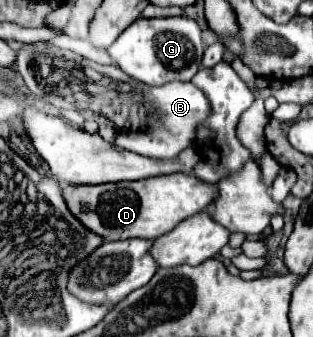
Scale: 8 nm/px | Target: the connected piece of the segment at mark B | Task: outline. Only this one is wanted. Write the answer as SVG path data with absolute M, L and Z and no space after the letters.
M180 81L166 83L166 85L154 87L154 89L146 86L144 94L150 94L152 103L158 107L158 115L147 125L146 133L143 133L143 130L138 133L116 131L108 119L104 123L104 128L99 129L99 133L108 141L114 139L113 143L116 146L118 146L118 136L120 136L120 139L123 140L120 147L139 155L148 155L152 159L172 159L182 149L186 149L194 143L194 129L198 129L198 121L204 121L210 115L210 103L206 101L206 95L196 85L180 83Z

